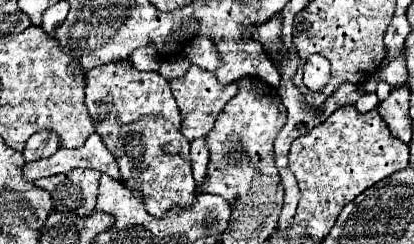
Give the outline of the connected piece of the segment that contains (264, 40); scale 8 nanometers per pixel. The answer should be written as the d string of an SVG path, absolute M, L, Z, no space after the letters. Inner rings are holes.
M273 17L271 21L267 21L255 29L253 39L259 41L265 47L265 51L281 51L283 47L281 47L279 33L281 33L281 21Z

